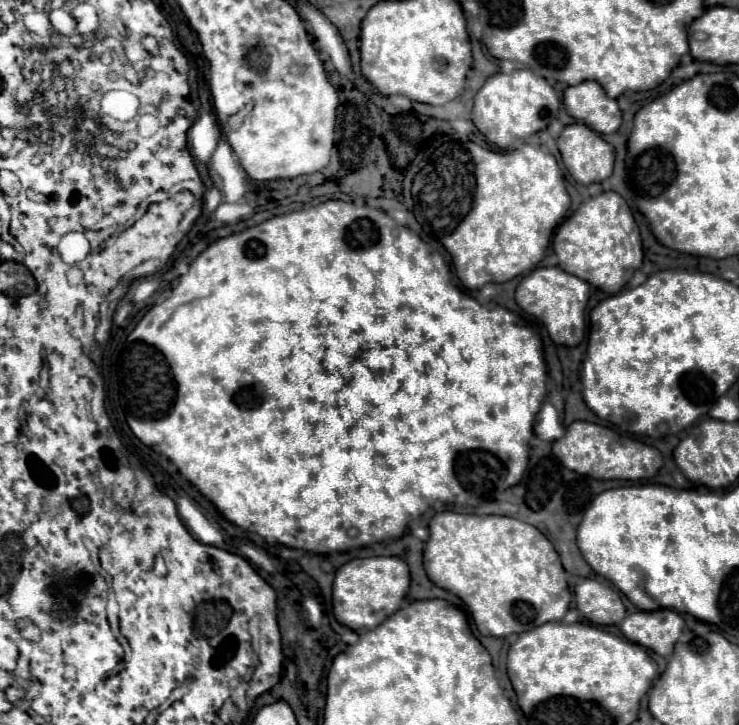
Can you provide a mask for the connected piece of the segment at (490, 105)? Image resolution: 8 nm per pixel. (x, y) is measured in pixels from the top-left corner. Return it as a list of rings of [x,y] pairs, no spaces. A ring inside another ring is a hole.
[[[517,69],[507,75],[505,73],[491,75],[485,81],[485,85],[475,95],[471,121],[487,137],[489,145],[507,149],[517,139],[547,129],[551,119],[557,117],[557,109],[559,109],[557,91],[541,75],[535,75],[529,69]]]

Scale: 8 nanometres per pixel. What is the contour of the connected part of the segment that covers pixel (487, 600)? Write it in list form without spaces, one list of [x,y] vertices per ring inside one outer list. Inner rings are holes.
[[[453,511],[437,513],[429,523],[429,539],[423,551],[423,565],[429,579],[451,593],[455,593],[468,609],[481,635],[507,637],[511,633],[525,633],[541,623],[561,621],[569,609],[571,593],[565,579],[561,559],[549,539],[513,517],[503,515],[463,515]]]

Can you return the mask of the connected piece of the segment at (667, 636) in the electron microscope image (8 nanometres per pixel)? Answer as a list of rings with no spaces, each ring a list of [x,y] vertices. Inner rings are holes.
[[[671,609],[637,611],[623,619],[621,633],[657,655],[671,655],[673,645],[683,631],[683,619]]]

